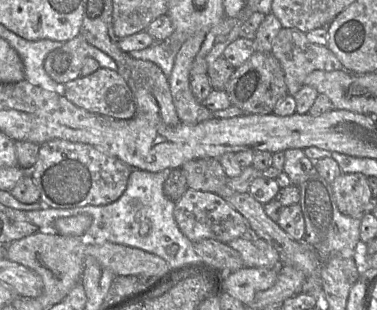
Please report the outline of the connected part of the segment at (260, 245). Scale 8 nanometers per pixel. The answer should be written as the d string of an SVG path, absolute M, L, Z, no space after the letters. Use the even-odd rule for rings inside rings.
M240 237L231 240L228 245L239 252L244 267L278 268L280 265L279 253L263 239L250 241Z

